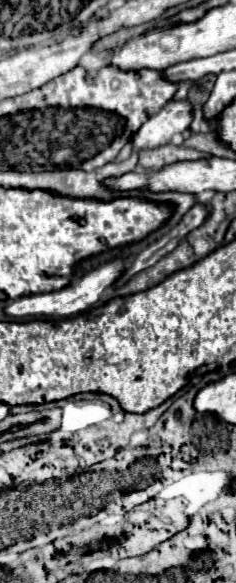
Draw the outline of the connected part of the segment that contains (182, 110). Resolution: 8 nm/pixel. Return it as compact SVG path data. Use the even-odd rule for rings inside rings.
M187 100L183 102L167 102L159 114L151 116L131 138L131 144L135 150L147 150L147 148L159 148L171 142L175 132L183 132L189 128L193 116L191 116L191 104Z

